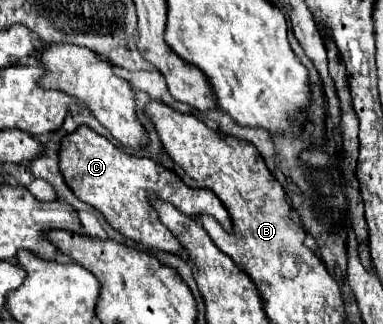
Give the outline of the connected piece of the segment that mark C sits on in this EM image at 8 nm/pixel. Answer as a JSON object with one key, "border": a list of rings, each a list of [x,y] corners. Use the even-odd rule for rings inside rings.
{"border":[[[79,125],[73,133],[67,133],[61,139],[59,149],[59,171],[63,173],[63,179],[71,187],[71,191],[87,205],[95,207],[103,213],[105,221],[117,229],[127,239],[155,249],[155,251],[167,251],[181,255],[179,241],[159,223],[157,213],[147,201],[147,191],[153,191],[159,199],[173,203],[181,213],[189,217],[199,217],[201,213],[213,215],[223,229],[231,229],[231,219],[223,203],[217,199],[217,195],[211,189],[191,189],[187,187],[173,171],[165,169],[163,165],[145,159],[129,155],[127,151],[117,149],[109,139],[99,137],[95,131],[91,131],[87,125]]]}

